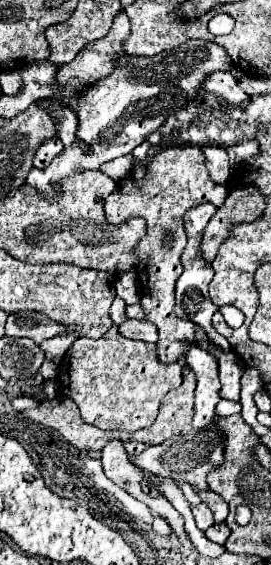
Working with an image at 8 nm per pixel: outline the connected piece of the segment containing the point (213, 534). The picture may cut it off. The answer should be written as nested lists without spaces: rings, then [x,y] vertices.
[[[212,524],[210,526],[210,540],[212,542],[223,545],[228,536],[230,536],[230,528],[226,524]]]

